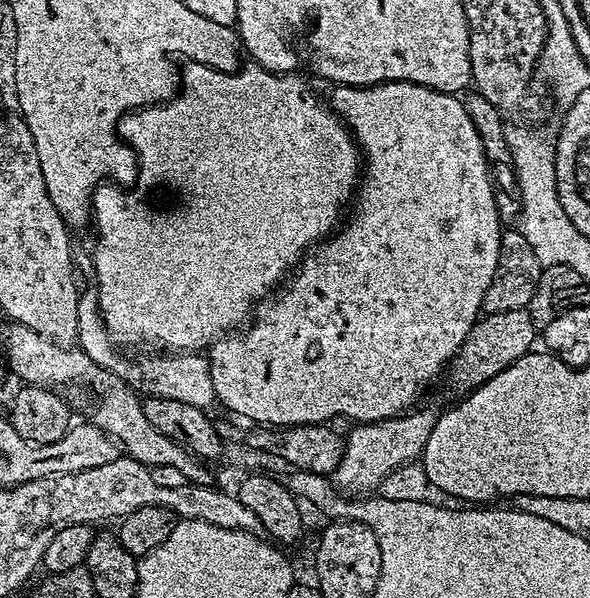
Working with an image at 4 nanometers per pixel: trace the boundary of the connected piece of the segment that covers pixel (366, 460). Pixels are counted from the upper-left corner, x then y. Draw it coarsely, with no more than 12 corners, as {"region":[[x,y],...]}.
{"region":[[441,413],[357,423],[334,473],[345,493],[377,491],[415,463]]}

